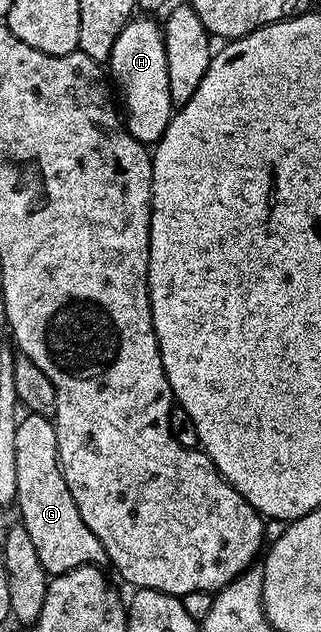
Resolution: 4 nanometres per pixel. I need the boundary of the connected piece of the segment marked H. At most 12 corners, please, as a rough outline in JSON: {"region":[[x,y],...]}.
{"region":[[129,19],[106,63],[128,132],[155,145],[174,114],[161,24]]}

